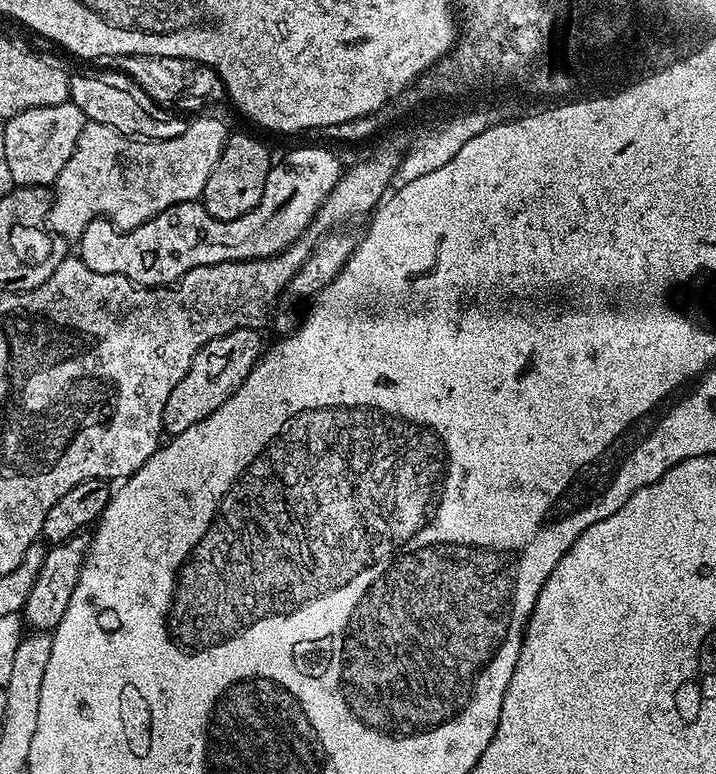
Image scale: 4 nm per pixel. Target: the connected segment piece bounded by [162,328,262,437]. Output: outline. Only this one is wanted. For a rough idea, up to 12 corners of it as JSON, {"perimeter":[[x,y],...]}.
{"perimeter":[[235,328],[194,354],[170,390],[169,437],[214,414],[259,362],[261,333]]}

